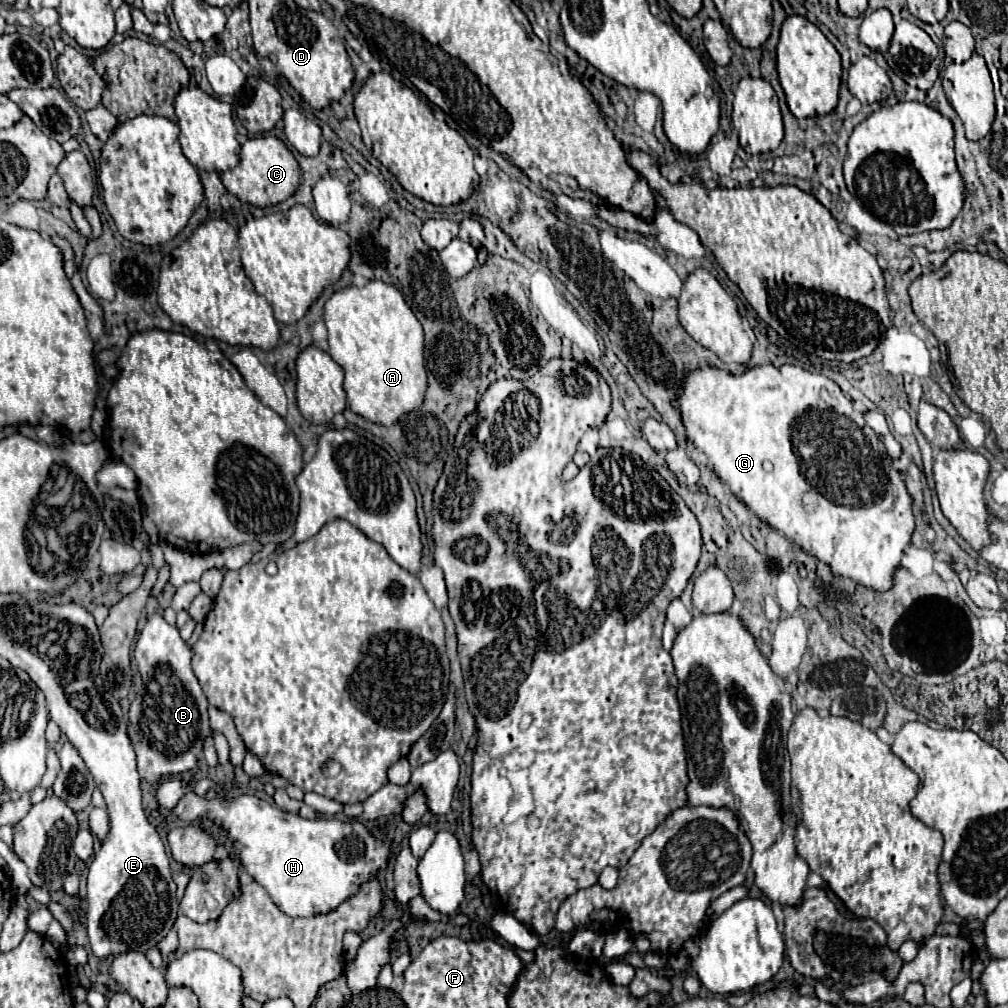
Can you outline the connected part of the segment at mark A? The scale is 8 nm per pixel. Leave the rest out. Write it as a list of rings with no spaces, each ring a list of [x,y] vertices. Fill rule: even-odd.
[[[369,281],[365,287],[345,287],[331,295],[325,305],[325,325],[329,331],[329,355],[345,371],[345,391],[349,409],[363,419],[389,427],[403,415],[419,409],[427,391],[427,371],[423,355],[423,327],[405,303],[403,295],[383,281]]]

